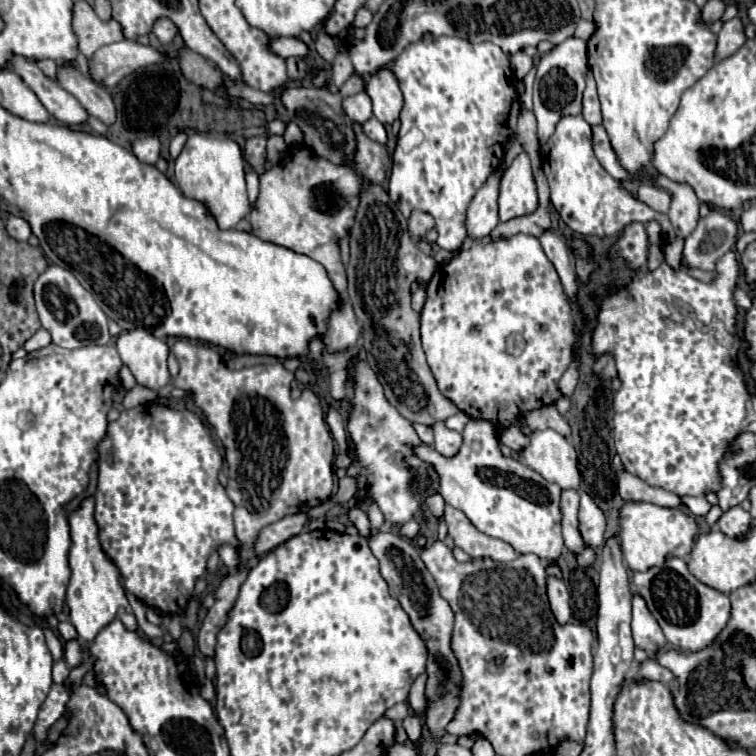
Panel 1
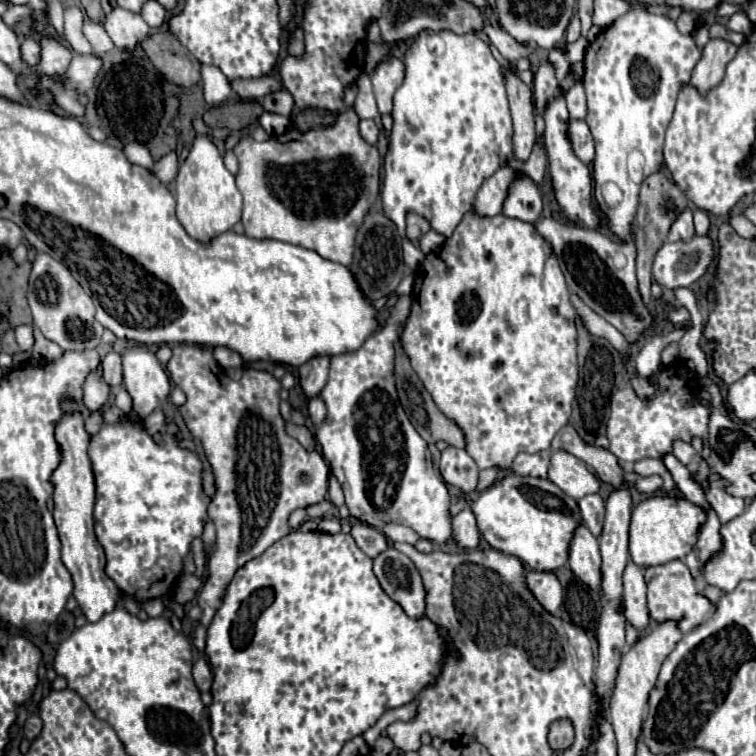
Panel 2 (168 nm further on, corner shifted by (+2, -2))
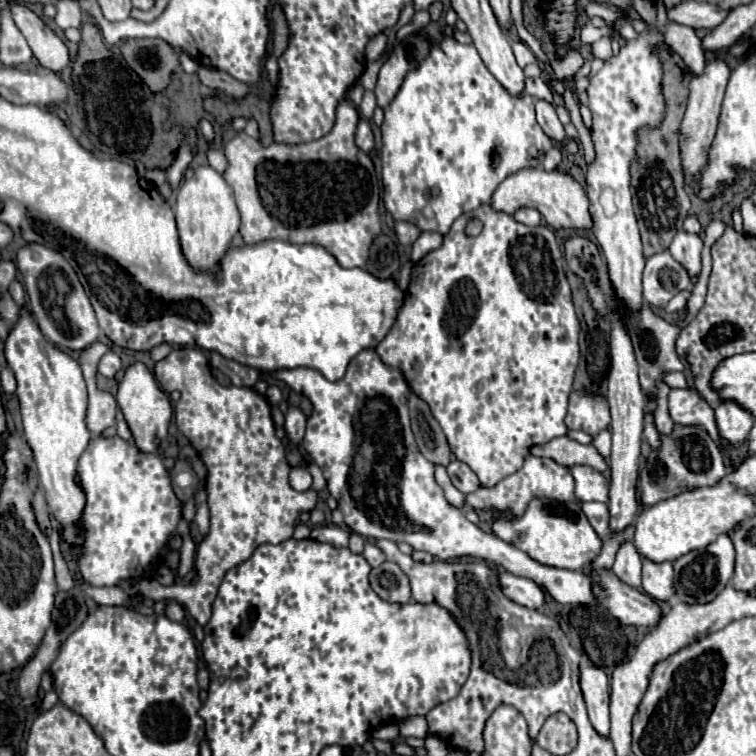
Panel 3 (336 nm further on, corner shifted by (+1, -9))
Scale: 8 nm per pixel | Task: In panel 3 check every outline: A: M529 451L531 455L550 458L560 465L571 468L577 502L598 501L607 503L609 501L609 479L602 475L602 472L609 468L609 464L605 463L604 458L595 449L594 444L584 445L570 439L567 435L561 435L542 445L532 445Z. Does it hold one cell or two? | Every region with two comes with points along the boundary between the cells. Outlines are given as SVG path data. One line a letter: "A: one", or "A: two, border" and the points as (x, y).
A: two, border (570, 467), (585, 464), (601, 472)

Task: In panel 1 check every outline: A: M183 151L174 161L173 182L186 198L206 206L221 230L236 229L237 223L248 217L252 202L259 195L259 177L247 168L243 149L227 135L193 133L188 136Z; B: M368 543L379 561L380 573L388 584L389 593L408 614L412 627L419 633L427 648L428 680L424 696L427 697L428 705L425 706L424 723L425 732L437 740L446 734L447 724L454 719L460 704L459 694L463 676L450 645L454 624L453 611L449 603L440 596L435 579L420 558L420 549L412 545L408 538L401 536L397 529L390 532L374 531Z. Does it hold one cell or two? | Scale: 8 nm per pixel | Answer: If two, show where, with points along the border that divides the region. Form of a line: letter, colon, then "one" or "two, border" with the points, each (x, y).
A: two, border (247, 168), (244, 171), (244, 181), (247, 199), (251, 203)
B: one

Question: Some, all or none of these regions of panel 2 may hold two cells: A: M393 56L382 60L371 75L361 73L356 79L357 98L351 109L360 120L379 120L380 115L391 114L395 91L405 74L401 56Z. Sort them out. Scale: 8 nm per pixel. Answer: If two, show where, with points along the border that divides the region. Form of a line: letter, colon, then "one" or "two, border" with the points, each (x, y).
A: two, border (370, 75), (369, 79), (377, 111), (380, 114)

